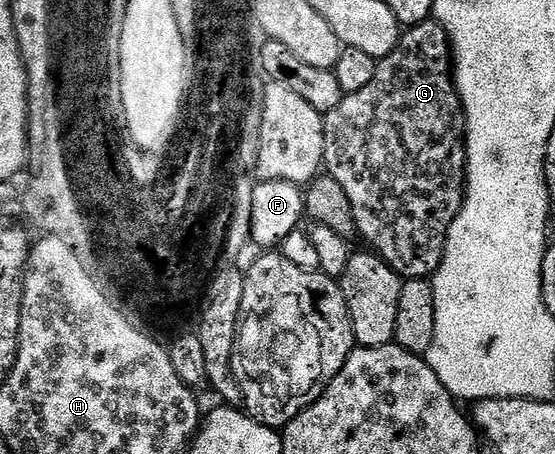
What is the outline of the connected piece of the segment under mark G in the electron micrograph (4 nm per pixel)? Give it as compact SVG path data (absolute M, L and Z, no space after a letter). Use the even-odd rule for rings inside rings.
M429 19L417 25L405 28L400 34L398 43L390 55L379 58L376 62L374 79L362 87L362 91L354 91L340 100L324 117L324 163L323 168L328 176L342 185L343 191L353 209L354 223L357 234L368 240L367 248L376 256L381 257L386 264L404 279L428 279L435 274L436 269L444 258L444 248L450 227L464 206L466 192L466 122L464 106L460 104L460 95L454 84L454 58L452 42L443 25L435 19Z

